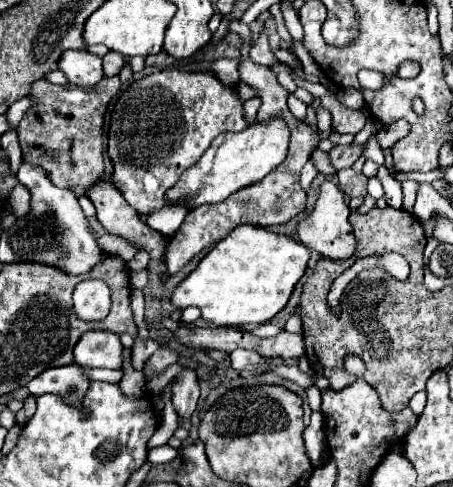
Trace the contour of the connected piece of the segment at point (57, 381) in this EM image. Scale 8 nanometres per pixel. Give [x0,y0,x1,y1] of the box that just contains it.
[28,364,90,406]

